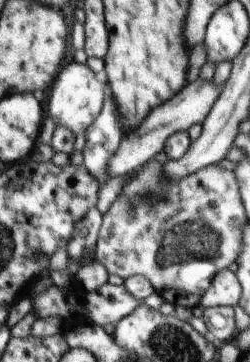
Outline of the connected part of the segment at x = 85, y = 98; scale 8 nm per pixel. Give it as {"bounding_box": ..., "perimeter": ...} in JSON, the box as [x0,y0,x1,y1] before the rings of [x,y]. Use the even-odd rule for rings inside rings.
{"bounding_box":[46,59,107,135],"perimeter":[[[70,59],[67,67],[60,69],[51,93],[46,96],[48,114],[57,126],[66,127],[75,135],[79,135],[79,133],[85,132],[102,113],[106,96],[107,93],[103,93],[103,83],[97,81],[95,73],[87,67],[87,64]]]}

